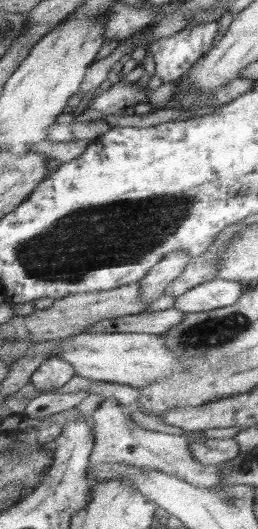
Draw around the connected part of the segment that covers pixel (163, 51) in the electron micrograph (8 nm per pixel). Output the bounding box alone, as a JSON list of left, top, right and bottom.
[149,22,219,84]

